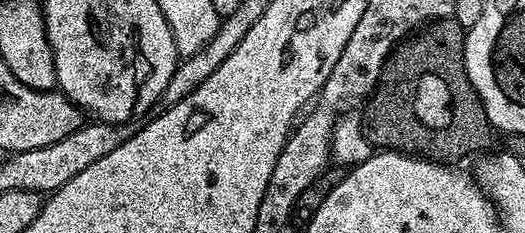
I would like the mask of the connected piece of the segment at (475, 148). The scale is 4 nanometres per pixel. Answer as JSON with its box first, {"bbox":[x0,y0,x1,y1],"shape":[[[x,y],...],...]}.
{"bbox":[361,17,493,161],"shape":[[[453,17],[428,22],[422,29],[396,43],[395,50],[383,62],[379,84],[362,108],[361,130],[372,148],[414,153],[432,161],[463,159],[466,155],[475,154],[478,156],[490,148],[487,146],[491,143],[493,128],[487,119],[483,102],[479,100],[479,94],[467,76],[466,44],[465,29]]]}

